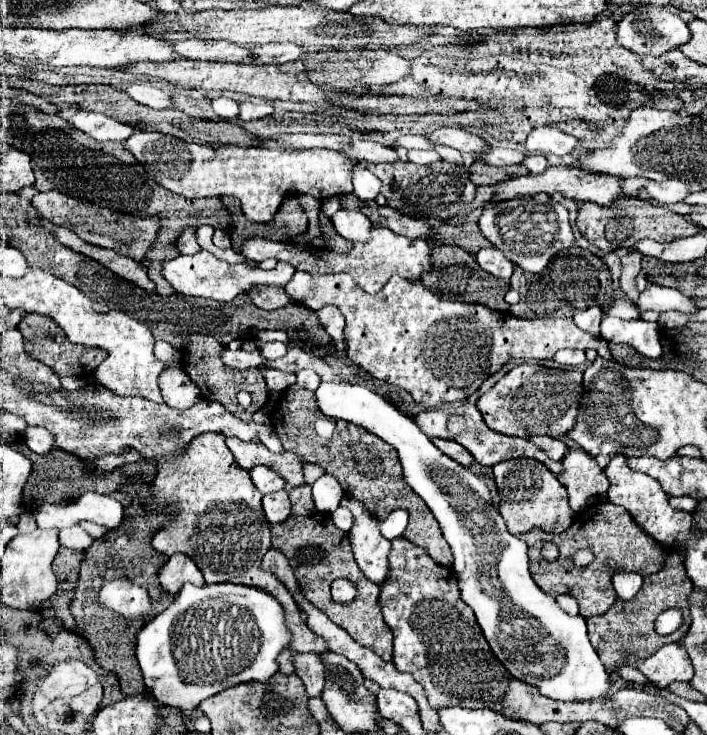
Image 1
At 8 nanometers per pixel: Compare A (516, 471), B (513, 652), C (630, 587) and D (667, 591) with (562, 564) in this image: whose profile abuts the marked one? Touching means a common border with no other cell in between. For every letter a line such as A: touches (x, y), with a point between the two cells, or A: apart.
A: touches (550, 532)
B: touches (531, 573)
C: touches (623, 571)
D: touches (659, 569)

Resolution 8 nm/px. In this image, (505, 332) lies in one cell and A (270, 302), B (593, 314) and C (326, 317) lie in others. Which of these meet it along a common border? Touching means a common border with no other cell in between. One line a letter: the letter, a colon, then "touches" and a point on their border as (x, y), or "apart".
A: touches (287, 294)
B: touches (584, 330)
C: touches (344, 320)

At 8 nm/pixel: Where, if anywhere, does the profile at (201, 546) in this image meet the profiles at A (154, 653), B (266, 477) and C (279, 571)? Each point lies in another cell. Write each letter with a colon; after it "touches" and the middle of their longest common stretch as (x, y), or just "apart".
A: touches (265, 592)
B: touches (254, 484)
C: touches (273, 574)

